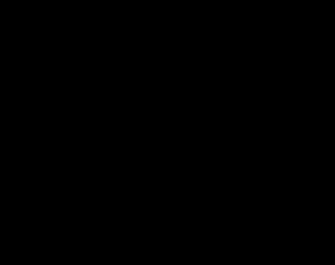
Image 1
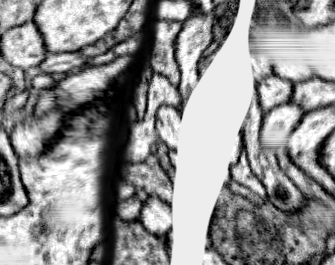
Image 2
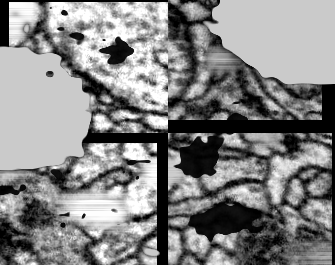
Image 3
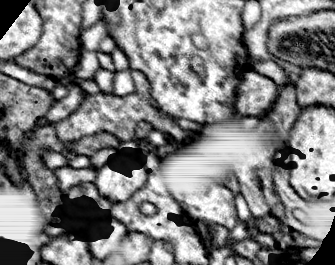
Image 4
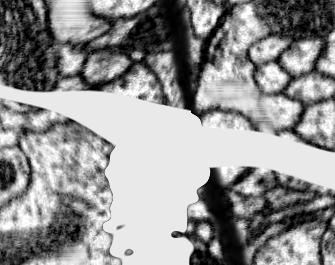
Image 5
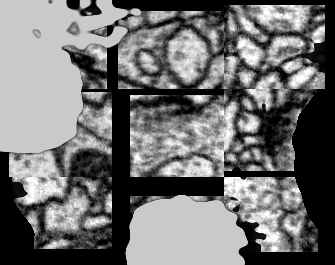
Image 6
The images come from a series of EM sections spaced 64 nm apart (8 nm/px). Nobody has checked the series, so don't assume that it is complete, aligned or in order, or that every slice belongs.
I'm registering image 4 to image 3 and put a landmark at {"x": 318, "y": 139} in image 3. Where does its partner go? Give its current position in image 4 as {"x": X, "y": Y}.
{"x": 293, "y": 220}

